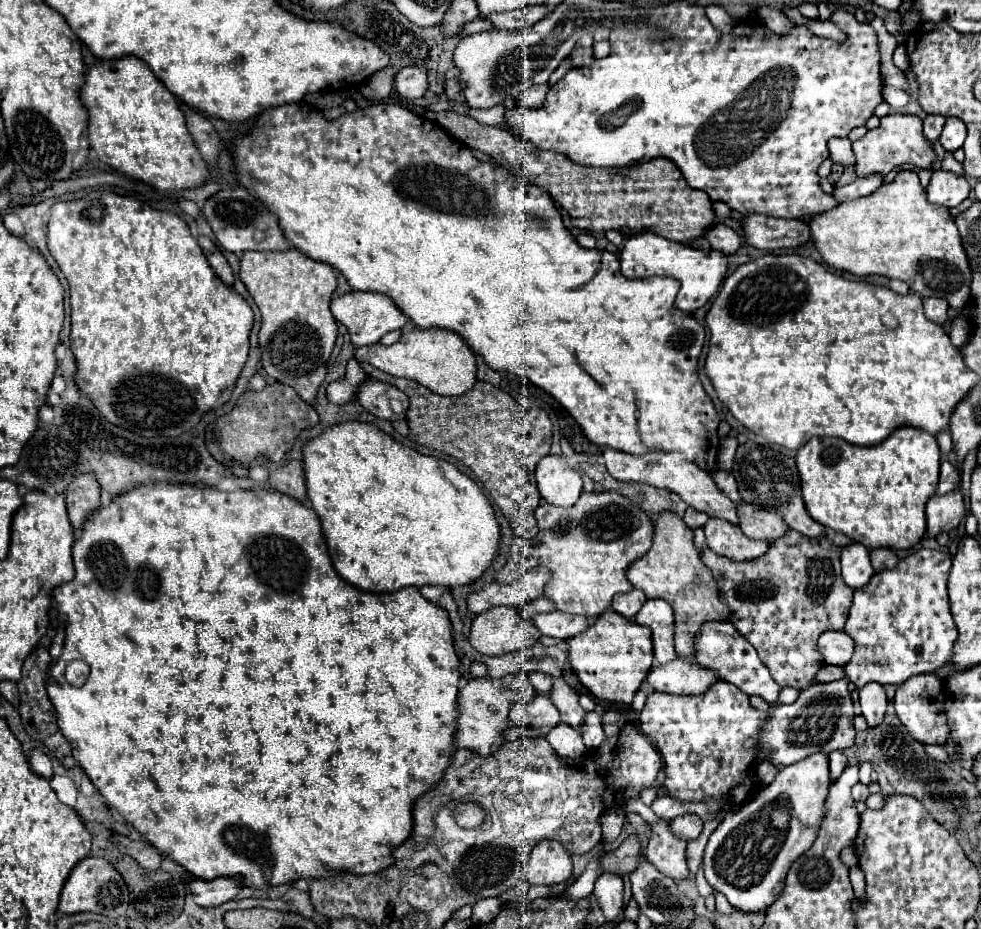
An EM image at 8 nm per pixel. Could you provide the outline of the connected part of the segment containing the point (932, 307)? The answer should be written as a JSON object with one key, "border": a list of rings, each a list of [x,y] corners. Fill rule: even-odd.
{"border":[[[923,298],[923,308],[925,308],[925,316],[931,320],[931,322],[937,322],[937,324],[943,324],[947,320],[947,300],[943,298]]]}

